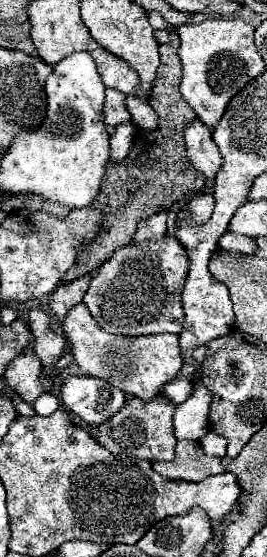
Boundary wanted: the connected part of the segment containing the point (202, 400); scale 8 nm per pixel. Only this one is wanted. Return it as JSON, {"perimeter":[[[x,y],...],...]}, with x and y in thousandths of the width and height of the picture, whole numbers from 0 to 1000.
{"perimeter":[[[685,650],[678,671],[723,686],[723,707],[700,722],[685,722],[685,729],[663,729],[648,743],[655,783],[745,794],[775,779],[775,750],[798,707],[775,700],[768,689],[738,686],[730,657],[715,650]]]}

